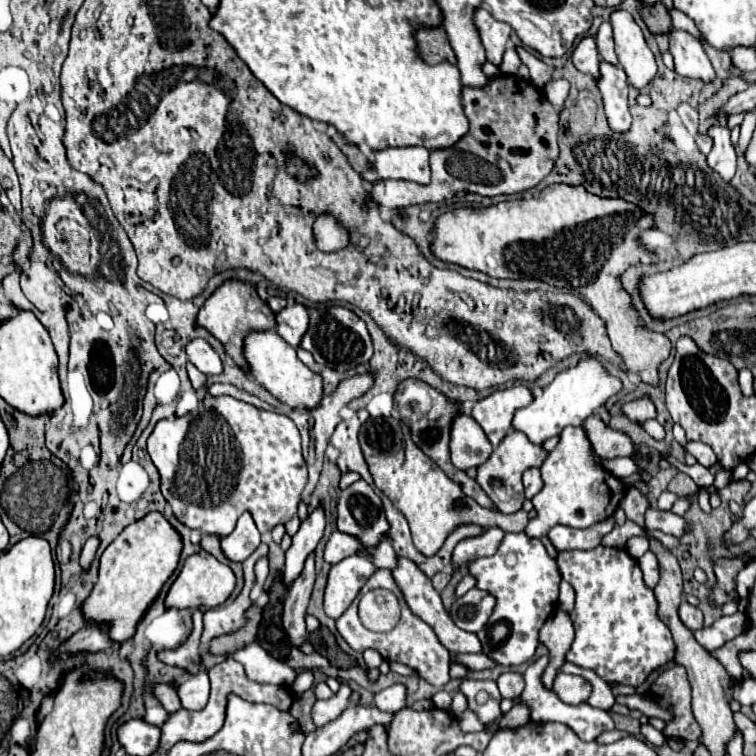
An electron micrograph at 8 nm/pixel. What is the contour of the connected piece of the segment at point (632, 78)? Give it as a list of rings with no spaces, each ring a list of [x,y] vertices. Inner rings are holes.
[[[616,9],[610,15],[610,23],[614,29],[616,55],[628,75],[628,83],[642,89],[656,75],[654,53],[646,45],[642,29],[630,13]]]

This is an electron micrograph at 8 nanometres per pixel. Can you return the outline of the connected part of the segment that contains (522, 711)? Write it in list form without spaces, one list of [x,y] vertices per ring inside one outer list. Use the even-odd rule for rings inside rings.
[[[516,703],[506,715],[502,715],[500,719],[500,729],[516,729],[516,727],[522,727],[530,721],[528,717],[528,707],[522,705],[522,703]]]

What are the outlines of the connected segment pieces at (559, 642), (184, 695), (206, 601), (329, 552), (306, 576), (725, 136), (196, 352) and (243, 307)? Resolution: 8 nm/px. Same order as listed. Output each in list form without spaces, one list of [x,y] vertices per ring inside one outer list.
[[[556,611],[540,629],[540,643],[544,643],[550,651],[550,663],[542,675],[544,687],[552,689],[554,677],[566,663],[566,653],[570,651],[572,641],[574,641],[574,627],[568,613]]]
[[[196,671],[192,673],[184,683],[176,687],[178,697],[182,701],[184,709],[204,709],[208,703],[208,693],[210,693],[210,683],[206,671]]]
[[[190,555],[182,569],[180,569],[180,575],[176,577],[176,581],[172,583],[172,587],[168,589],[168,595],[164,599],[164,605],[166,607],[176,607],[176,609],[198,609],[198,607],[216,607],[220,603],[224,603],[230,593],[234,591],[236,587],[236,577],[232,573],[232,569],[224,563],[220,563],[216,557],[208,555],[208,559],[202,559],[200,555]]]
[[[334,531],[326,543],[324,561],[330,565],[336,565],[338,561],[342,561],[354,553],[360,553],[360,541],[350,535],[342,535],[342,533]]]
[[[315,553],[306,559],[304,571],[292,583],[283,601],[282,627],[292,647],[300,647],[307,640],[305,616],[316,579]]]
[[[714,123],[708,127],[708,135],[714,141],[708,153],[708,165],[712,171],[720,173],[724,181],[730,181],[736,173],[736,151],[730,141],[730,129],[724,123]]]
[[[204,339],[190,341],[186,345],[186,355],[188,355],[188,361],[198,371],[202,371],[204,375],[218,375],[218,373],[222,373],[222,361],[216,355],[216,351],[208,345],[208,341],[204,341]]]
[[[226,279],[202,305],[200,313],[198,313],[198,323],[208,329],[226,349],[226,353],[236,361],[236,365],[240,365],[242,369],[246,369],[246,361],[242,357],[242,339],[250,333],[250,331],[262,331],[262,329],[274,329],[276,321],[274,321],[274,313],[272,309],[258,297],[256,289],[252,283],[248,281],[240,281],[240,279]]]

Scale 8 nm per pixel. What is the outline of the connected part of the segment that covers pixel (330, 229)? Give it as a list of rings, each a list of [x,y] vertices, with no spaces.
[[[332,213],[318,215],[312,225],[312,231],[318,249],[322,249],[324,253],[334,253],[350,245],[350,231]]]

